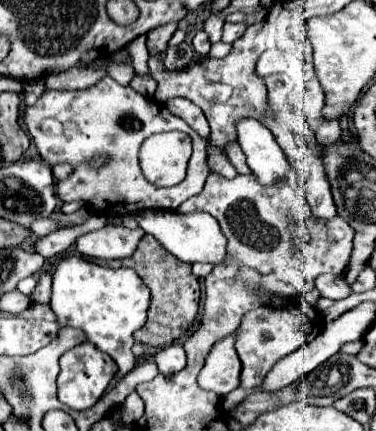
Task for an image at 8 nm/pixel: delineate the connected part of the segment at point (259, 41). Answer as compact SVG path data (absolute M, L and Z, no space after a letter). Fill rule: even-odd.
M256 22L248 26L242 38L234 42L232 52L226 58L208 58L208 60L198 60L196 64L208 64L208 66L188 66L186 70L180 72L170 72L162 70L160 60L156 56L150 56L149 66L152 68L152 76L158 82L158 90L154 98L166 100L170 96L184 96L192 100L196 106L202 108L206 114L212 134L210 134L210 144L222 152L226 152L226 146L230 142L238 140L238 132L234 126L238 124L238 118L258 118L262 120L266 116L266 86L262 78L254 74L256 60L260 54L266 50L266 26L264 22Z

